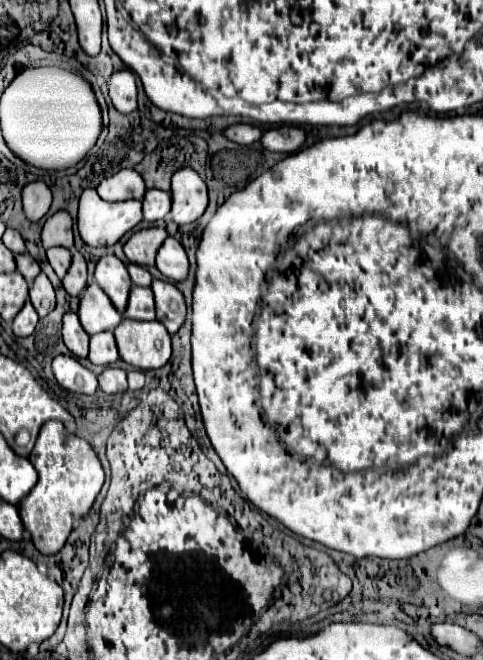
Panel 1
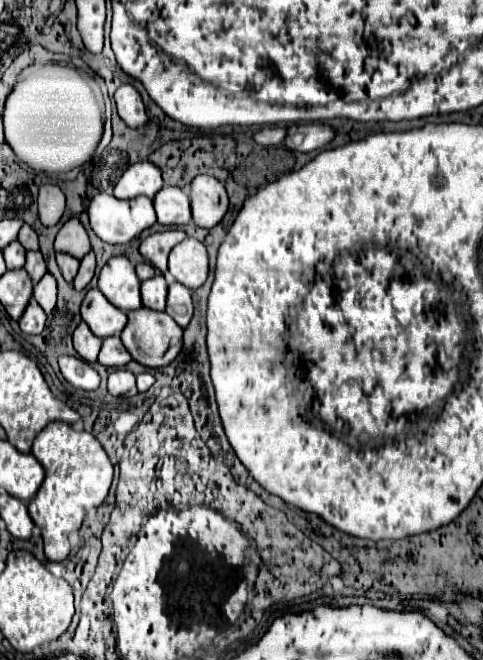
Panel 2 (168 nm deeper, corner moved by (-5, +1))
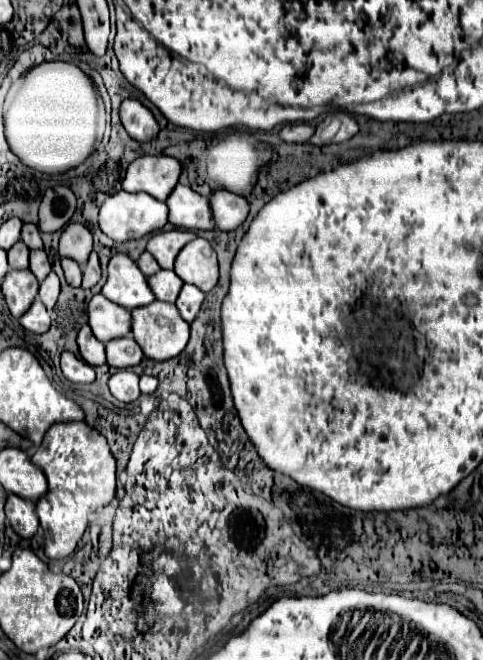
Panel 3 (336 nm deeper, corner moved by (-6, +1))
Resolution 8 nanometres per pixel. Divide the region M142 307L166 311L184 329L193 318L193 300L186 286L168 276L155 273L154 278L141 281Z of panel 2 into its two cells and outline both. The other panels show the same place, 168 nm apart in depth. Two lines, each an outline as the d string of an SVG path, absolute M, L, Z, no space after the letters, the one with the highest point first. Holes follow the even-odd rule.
M155 273L154 278L141 281L142 307L165 311L168 280L168 276Z
M168 280L165 311L180 328L186 328L193 318L193 300L189 288L175 280Z

